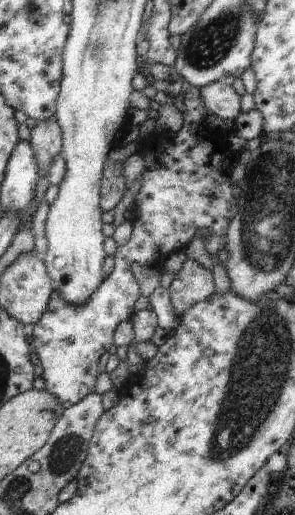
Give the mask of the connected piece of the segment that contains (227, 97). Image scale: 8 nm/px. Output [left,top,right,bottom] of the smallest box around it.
[199,81,240,123]

